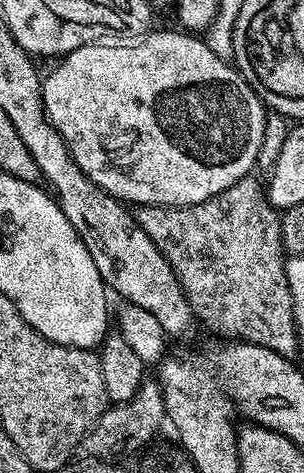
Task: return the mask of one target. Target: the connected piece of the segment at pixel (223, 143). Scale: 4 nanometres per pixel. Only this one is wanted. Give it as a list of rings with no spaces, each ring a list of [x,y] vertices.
[[[184,30],[156,31],[149,31],[131,42],[97,42],[78,46],[73,52],[69,52],[57,63],[60,65],[49,76],[43,77],[44,109],[52,125],[60,131],[60,137],[66,142],[68,155],[74,158],[74,162],[78,162],[80,169],[92,182],[102,191],[115,196],[117,200],[127,202],[132,206],[183,206],[206,202],[222,190],[234,186],[234,182],[238,182],[253,171],[252,167],[255,166],[256,159],[260,156],[260,147],[264,144],[266,105],[239,71],[229,61],[220,58],[199,35],[189,34]]]

